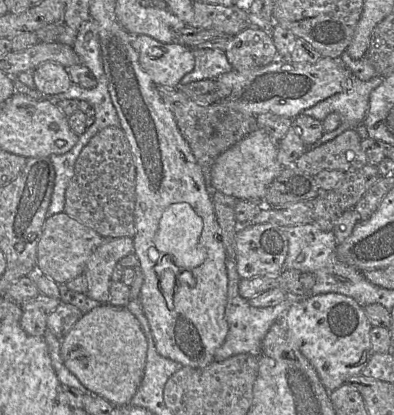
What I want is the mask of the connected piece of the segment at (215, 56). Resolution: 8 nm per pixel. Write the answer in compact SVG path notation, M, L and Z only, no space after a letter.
M191 48L191 50L195 61L194 68L181 79L180 85L199 80L215 80L233 69L222 51L198 48Z

